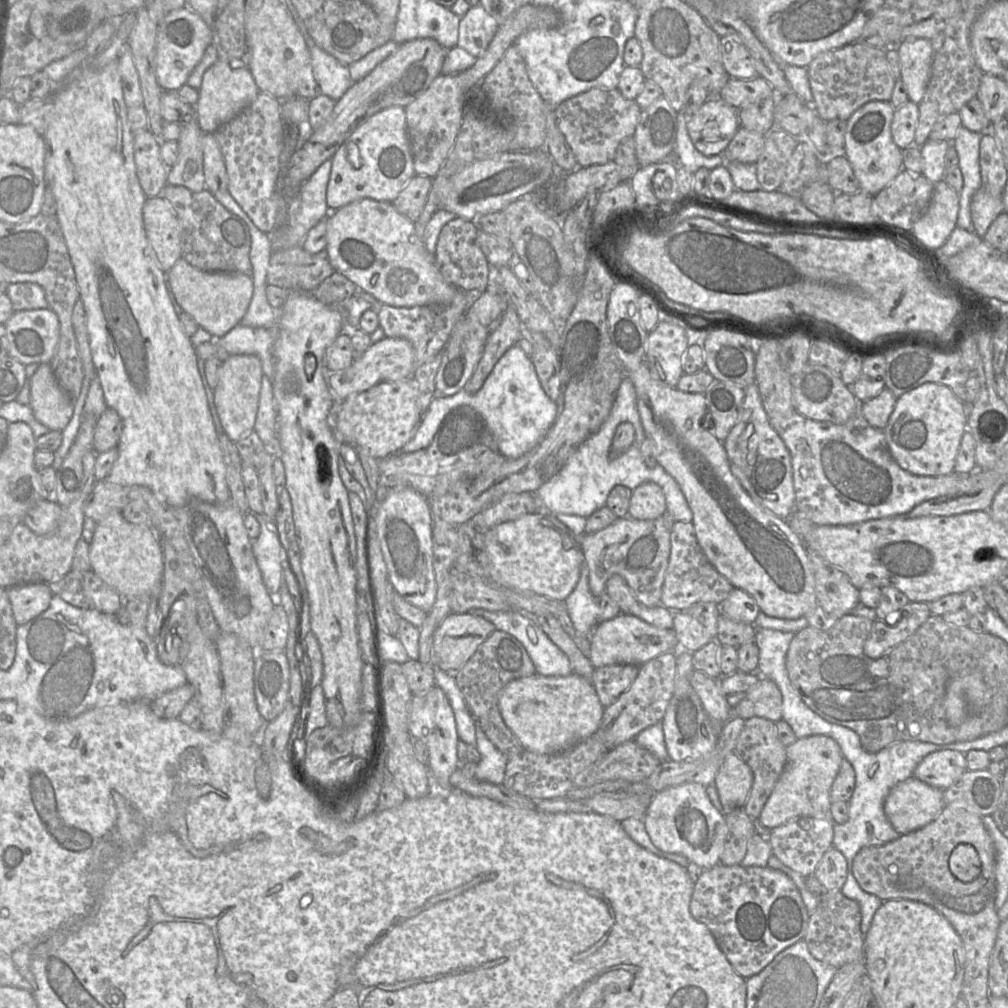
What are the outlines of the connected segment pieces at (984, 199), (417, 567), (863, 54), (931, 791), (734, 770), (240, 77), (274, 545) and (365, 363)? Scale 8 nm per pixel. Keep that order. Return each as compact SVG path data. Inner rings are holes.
M981 187L971 201L973 231L983 238L993 221L1004 211L1002 197L991 196Z
M411 487L389 488L385 500L378 503L376 510L377 536L388 571L388 579L396 593L412 605L428 612L433 606L437 593L437 583L433 569L432 512L428 500Z
M851 43L820 53L805 67L813 94L813 108L824 122L836 119L847 121L856 110L870 101L890 102L896 80L891 75L885 51L863 43Z
M912 776L890 790L884 812L900 835L913 832L929 824L943 810L943 791Z
M734 751L728 753L714 779L724 813L744 808L752 783L750 767Z
M220 59L205 71L198 91L196 119L203 133L214 133L249 106L260 92L247 66Z
M254 514L255 518L260 523L260 535L255 541L251 540L252 551L256 559L258 568L261 572L263 583L268 593L275 597L275 594L279 592L281 578L282 578L282 561L281 550L282 545L279 540L278 527L275 519L265 517L265 514Z
M384 337L372 343L363 356L354 360L349 368L333 372L329 370L328 386L336 401L343 402L350 395L366 391L384 381L399 381L412 376L416 367L415 351L412 344L403 338ZM343 378L347 381L343 382Z

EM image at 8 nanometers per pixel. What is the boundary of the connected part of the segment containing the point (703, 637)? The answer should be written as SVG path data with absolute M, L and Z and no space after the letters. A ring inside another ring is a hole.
M674 611L674 627L679 648L694 653L714 640L705 627L687 611Z

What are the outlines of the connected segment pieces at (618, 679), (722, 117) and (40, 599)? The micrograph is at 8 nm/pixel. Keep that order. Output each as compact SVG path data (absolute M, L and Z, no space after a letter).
M613 664L595 668L591 683L603 707L614 703L630 687L638 672L639 666L632 664Z
M711 96L687 123L696 149L707 157L723 155L739 129L738 110Z
M43 582L14 586L6 590L18 626L46 611L53 597L49 584Z

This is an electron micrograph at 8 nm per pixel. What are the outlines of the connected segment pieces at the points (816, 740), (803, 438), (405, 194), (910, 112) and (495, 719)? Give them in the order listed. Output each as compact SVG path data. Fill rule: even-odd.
M824 735L796 739L785 751L785 768L758 817L759 822L768 829L799 817L829 815L830 789L844 758L838 743Z
M861 403L858 404L858 409L855 415L853 415L846 423L844 424L834 424L827 421L816 421L810 418L807 418L797 411L792 412L788 416L782 417L771 417L769 420L771 426L776 430L779 436L784 441L786 447L788 448L791 455L791 463L793 469L793 483L795 490L795 509L806 515L815 525L851 525L864 522L867 520L889 518L895 516L905 516L907 515L914 507L921 504L924 501L932 500L937 497L949 496L955 494L964 494L963 485L968 482L968 475L959 474L957 472L952 472L948 475L942 476L918 476L911 474L904 469L902 469L898 463L892 457L887 441L884 435L884 431L872 427L867 420L864 418L861 412Z
M414 175L392 202L396 210L413 223L419 218L432 187L432 178Z
M910 100L895 109L891 123L891 135L900 150L914 145L918 118L918 105Z
M497 629L478 647L473 656L454 673L456 683L474 717L474 721L479 722L486 737L508 759L519 755L525 749L503 721L498 707L499 695L508 682L535 673L534 664L522 643L511 634Z

